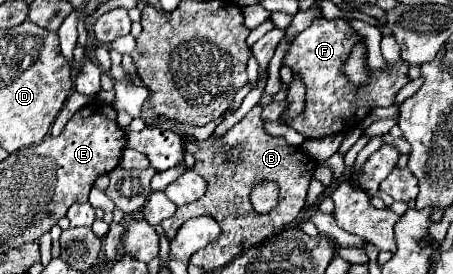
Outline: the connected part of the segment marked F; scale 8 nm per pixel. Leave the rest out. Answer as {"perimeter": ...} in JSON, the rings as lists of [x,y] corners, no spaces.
{"perimeter":[[[315,19],[309,29],[294,39],[283,63],[295,75],[299,75],[305,83],[305,109],[299,117],[285,121],[287,127],[293,127],[301,135],[309,139],[319,139],[327,135],[349,133],[375,109],[375,107],[389,107],[395,103],[395,95],[401,87],[405,87],[411,79],[407,75],[409,63],[397,61],[387,65],[387,69],[371,69],[368,67],[370,77],[361,87],[355,87],[345,75],[343,65],[349,59],[351,49],[361,41],[361,35],[344,19]]]}

